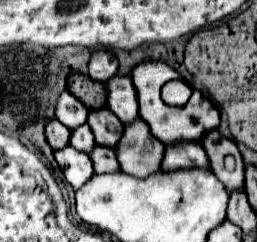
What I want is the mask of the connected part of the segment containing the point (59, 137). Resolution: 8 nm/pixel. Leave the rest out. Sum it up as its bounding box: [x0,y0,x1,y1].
[45,119,71,149]

